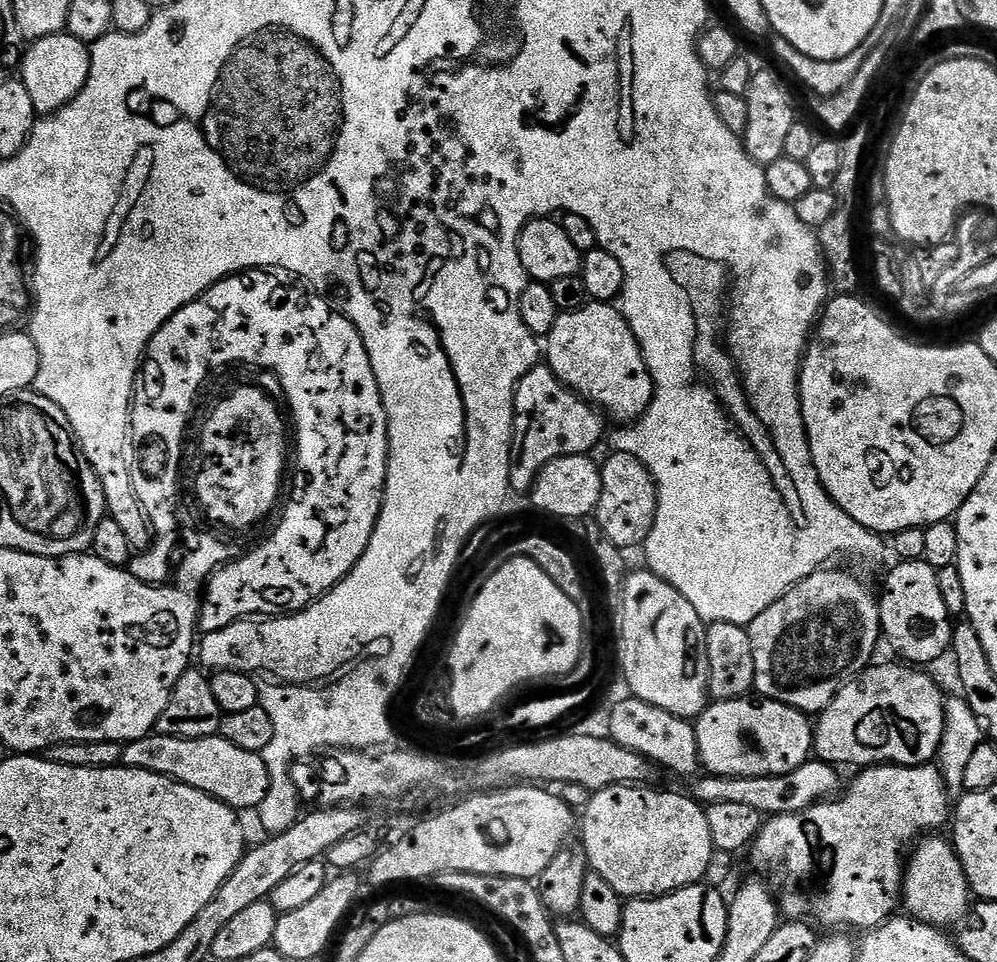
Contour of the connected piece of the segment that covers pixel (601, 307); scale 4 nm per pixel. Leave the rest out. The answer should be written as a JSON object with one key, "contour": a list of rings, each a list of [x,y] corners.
{"contour":[[[589,302],[577,312],[561,312],[546,337],[546,363],[571,392],[577,392],[609,421],[617,420],[615,423],[620,426],[628,426],[639,420],[654,395],[650,370],[644,361],[640,343],[634,338],[624,313],[612,302]]]}

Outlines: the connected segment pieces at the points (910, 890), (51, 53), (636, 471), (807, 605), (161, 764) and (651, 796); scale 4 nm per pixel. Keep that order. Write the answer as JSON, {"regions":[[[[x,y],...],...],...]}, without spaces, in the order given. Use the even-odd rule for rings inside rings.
{"regions":[[[[932,834],[921,839],[915,845],[916,853],[909,855],[904,870],[904,883],[902,885],[902,908],[909,917],[930,924],[935,928],[944,930],[947,924],[959,925],[970,912],[970,889],[968,879],[962,870],[962,862],[958,858],[955,848],[947,839],[939,840],[939,835]]],[[[67,34],[47,36],[27,45],[18,68],[18,76],[23,80],[26,90],[30,90],[30,102],[34,102],[34,110],[45,117],[67,106],[84,89],[91,65],[89,45]]],[[[612,452],[609,457],[608,461],[603,461],[600,470],[602,494],[598,498],[594,520],[600,523],[600,528],[604,531],[603,539],[610,541],[615,548],[639,549],[656,524],[656,483],[650,470],[646,470],[638,458],[625,452]]],[[[828,566],[821,571],[810,574],[802,582],[795,584],[789,592],[782,594],[782,598],[778,598],[778,602],[774,602],[774,606],[770,606],[770,610],[762,610],[762,614],[758,614],[758,618],[754,618],[754,622],[747,625],[747,629],[750,634],[750,646],[754,649],[755,691],[765,700],[777,700],[805,714],[819,714],[830,706],[832,699],[840,693],[840,689],[871,661],[868,659],[875,654],[876,643],[881,643],[880,602],[877,593],[875,591],[872,593],[858,577],[851,576],[848,572],[839,572],[836,566]]],[[[149,734],[127,741],[123,750],[123,767],[150,770],[154,774],[168,776],[194,790],[202,790],[202,794],[210,794],[214,799],[237,810],[259,809],[270,786],[263,755],[241,750],[239,746],[226,742],[219,734],[206,738],[170,738]]],[[[615,784],[591,793],[589,804],[582,810],[582,843],[591,871],[602,874],[602,878],[606,878],[606,882],[625,898],[667,896],[689,884],[701,883],[714,851],[707,811],[691,795],[679,796],[676,792],[655,792],[654,789],[652,786]]]]}

